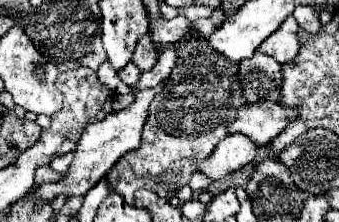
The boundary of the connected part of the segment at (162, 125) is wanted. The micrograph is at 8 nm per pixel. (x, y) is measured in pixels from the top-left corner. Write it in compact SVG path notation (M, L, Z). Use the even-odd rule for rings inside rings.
M177 16L173 20L163 18L161 22L151 22L149 26L151 26L153 40L159 48L175 40L185 40L185 44L181 46L181 54L177 58L177 64L171 72L169 82L165 84L165 90L157 94L157 98L149 106L149 118L143 126L141 146L121 156L121 160L117 160L117 166L113 166L113 170L109 170L107 174L115 192L119 192L129 204L133 204L133 194L139 188L153 190L161 194L161 198L173 198L179 192L179 188L189 182L189 176L195 172L197 158L203 160L213 152L213 146L217 146L217 142L227 134L227 126L229 122L233 122L233 114L237 106L245 104L245 100L241 98L241 86L237 82L237 64L225 62L225 58L221 58L219 54L213 54L213 50L205 46L205 38L189 38L191 22L185 16Z

